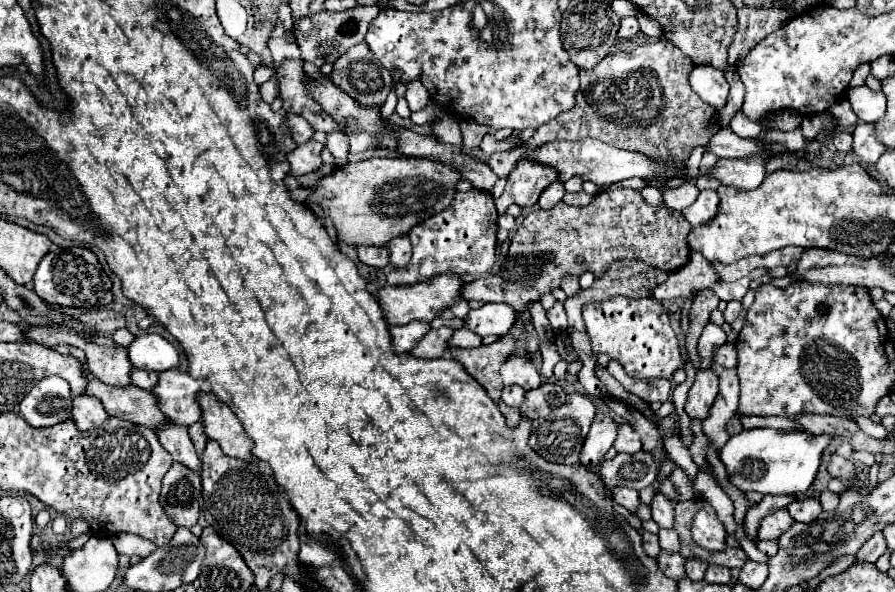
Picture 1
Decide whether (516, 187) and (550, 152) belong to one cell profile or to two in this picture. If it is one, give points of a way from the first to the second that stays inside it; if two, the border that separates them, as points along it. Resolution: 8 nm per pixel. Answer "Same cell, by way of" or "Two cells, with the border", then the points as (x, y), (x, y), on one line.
Two cells, with the border (524, 160), (529, 160), (532, 161), (534, 164), (541, 164), (547, 166), (548, 168), (553, 168), (556, 171), (558, 180)

